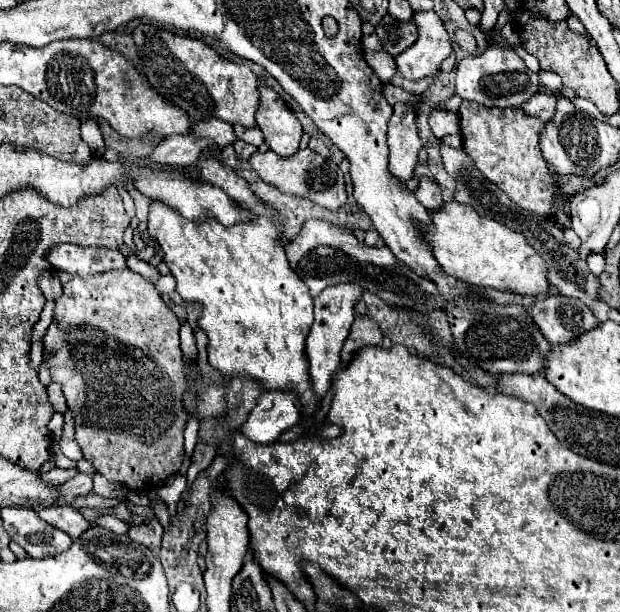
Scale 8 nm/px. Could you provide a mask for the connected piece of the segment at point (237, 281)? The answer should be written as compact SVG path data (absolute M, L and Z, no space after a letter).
M210 148L212 152L206 152L198 158L196 164L196 180L202 184L212 184L220 190L224 190L240 210L252 212L254 220L234 224L226 228L220 222L190 222L186 220L178 210L170 208L164 202L152 200L150 202L150 214L148 214L148 232L154 236L164 250L164 262L168 264L172 276L176 278L176 290L178 294L188 302L200 302L204 306L202 318L198 320L198 326L208 336L208 362L224 372L224 374L248 374L264 384L266 390L292 390L302 398L304 404L304 418L302 422L312 420L314 410L318 408L318 400L310 388L308 380L308 360L304 356L306 348L306 336L310 332L310 326L314 322L312 316L312 296L308 292L308 286L302 282L302 278L290 268L286 250L284 250L284 232L278 222L278 212L272 204L260 200L252 188L248 186L242 176L228 164L220 160L220 148Z

